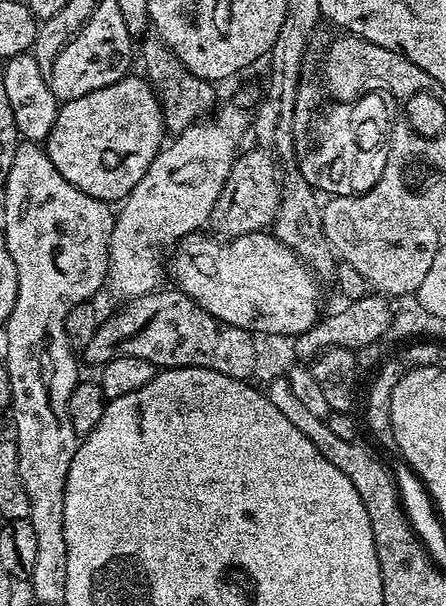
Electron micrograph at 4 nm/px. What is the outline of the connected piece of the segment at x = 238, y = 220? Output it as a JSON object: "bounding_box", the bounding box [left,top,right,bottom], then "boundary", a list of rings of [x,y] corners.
{"bounding_box":[211,149,282,237],"boundary":[[[252,149],[253,151],[249,151],[246,153],[238,154],[237,158],[233,160],[233,168],[231,169],[231,173],[227,177],[227,181],[223,185],[223,193],[219,193],[219,197],[215,201],[215,205],[213,206],[213,218],[211,220],[211,227],[214,232],[218,236],[221,237],[236,237],[238,235],[246,235],[247,233],[255,233],[256,231],[266,230],[272,224],[273,218],[277,215],[277,210],[279,209],[279,205],[281,204],[281,189],[282,184],[279,182],[279,175],[277,179],[277,167],[279,168],[279,163],[276,158],[270,152],[264,149]]]}

